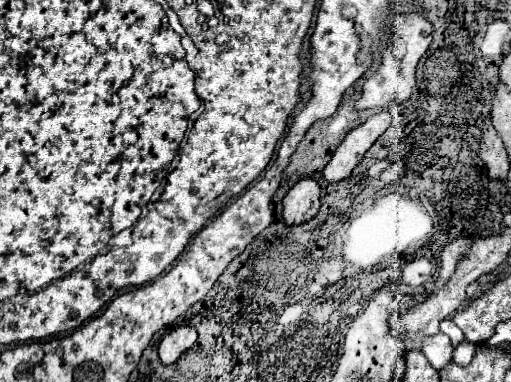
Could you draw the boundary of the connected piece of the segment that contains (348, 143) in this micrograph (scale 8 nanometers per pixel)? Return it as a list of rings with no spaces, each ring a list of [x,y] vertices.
[[[382,110],[374,116],[370,116],[364,124],[352,128],[346,134],[346,138],[342,140],[342,144],[336,148],[328,166],[324,168],[324,172],[322,172],[324,180],[340,182],[340,180],[348,178],[352,174],[354,166],[366,154],[366,150],[386,132],[386,128],[390,126],[390,120],[392,120],[390,110]]]

